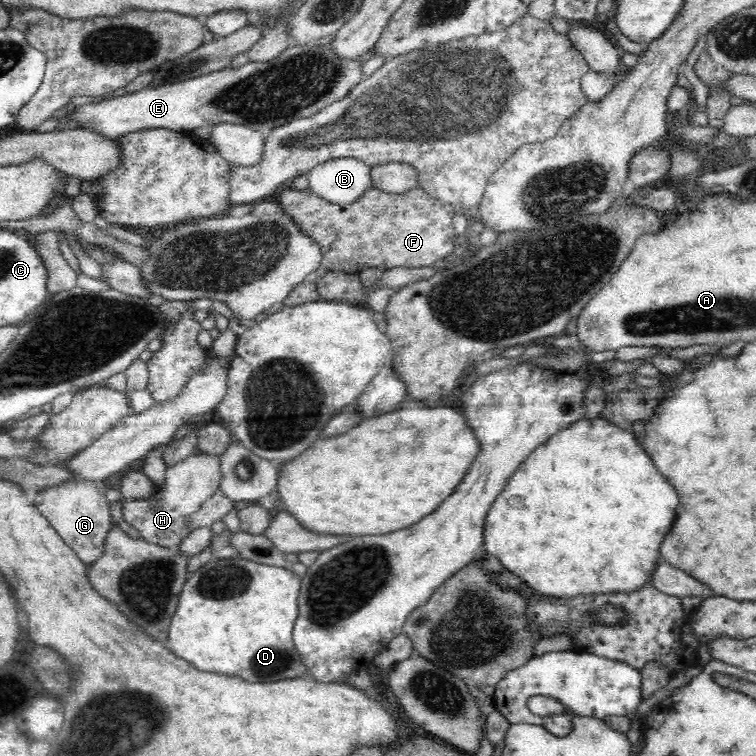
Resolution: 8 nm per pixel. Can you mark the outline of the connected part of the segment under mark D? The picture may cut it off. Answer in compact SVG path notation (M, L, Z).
M241 556L210 560L189 573L171 620L166 647L202 672L236 675L253 683L302 677L307 668L292 644L300 587L301 579L292 573L290 567L268 566Z

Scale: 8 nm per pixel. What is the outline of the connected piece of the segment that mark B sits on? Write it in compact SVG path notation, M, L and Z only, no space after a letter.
M352 157L327 160L309 170L309 189L334 204L347 205L372 188L372 167Z

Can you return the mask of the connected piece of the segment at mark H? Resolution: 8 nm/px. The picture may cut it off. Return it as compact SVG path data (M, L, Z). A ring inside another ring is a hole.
M201 452L193 453L186 460L167 467L162 484L156 486L154 497L149 499L127 499L123 504L123 521L140 533L145 541L166 548L177 548L180 542L193 530L186 520L202 509L204 502L211 497L221 482L220 456L210 456Z

